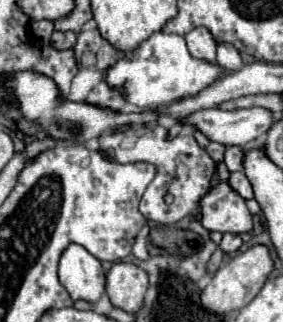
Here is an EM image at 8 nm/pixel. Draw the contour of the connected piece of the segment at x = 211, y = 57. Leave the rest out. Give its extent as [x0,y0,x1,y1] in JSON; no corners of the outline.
[186,27,216,61]

